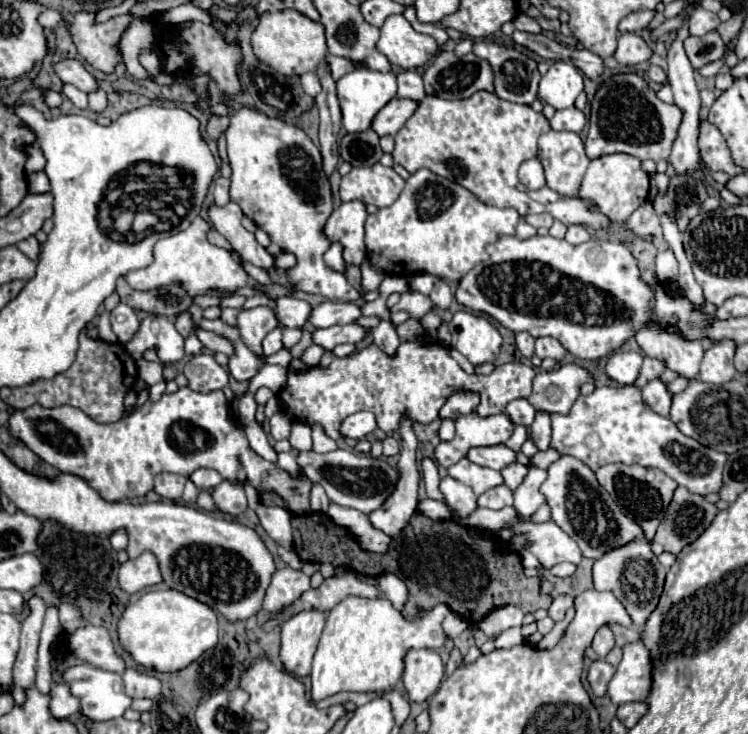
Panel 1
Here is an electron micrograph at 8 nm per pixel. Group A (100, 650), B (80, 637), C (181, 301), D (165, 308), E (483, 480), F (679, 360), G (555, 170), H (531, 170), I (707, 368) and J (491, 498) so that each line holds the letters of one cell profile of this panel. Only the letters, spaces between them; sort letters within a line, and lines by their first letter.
A B
C D
E
F
G
H
I
J

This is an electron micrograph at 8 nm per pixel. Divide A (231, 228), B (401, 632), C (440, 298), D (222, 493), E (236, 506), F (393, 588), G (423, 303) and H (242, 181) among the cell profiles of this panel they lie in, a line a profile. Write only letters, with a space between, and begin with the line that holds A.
A
B
C
D E
F
G
H

